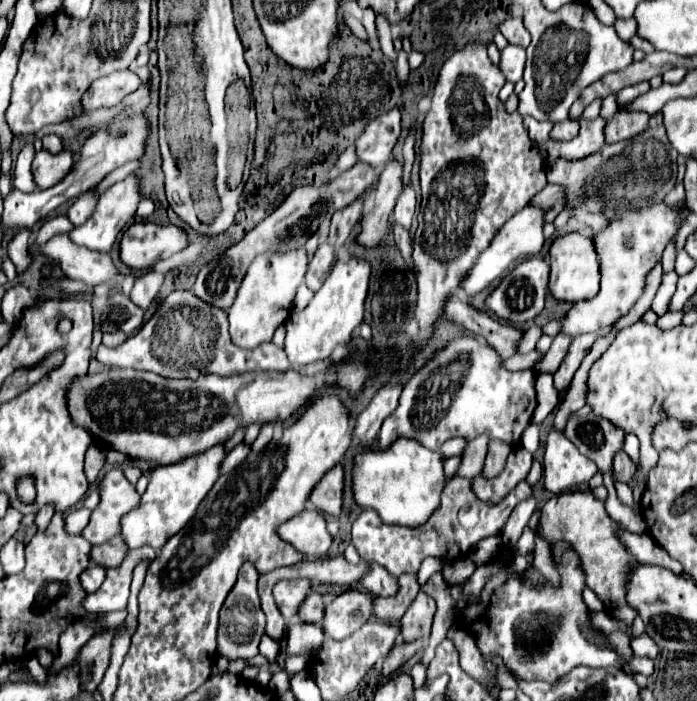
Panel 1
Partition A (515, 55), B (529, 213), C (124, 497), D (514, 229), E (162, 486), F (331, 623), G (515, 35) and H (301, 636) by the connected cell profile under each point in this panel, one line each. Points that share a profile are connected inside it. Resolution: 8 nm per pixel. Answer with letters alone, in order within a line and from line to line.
A
B D
C
E
F
G
H

